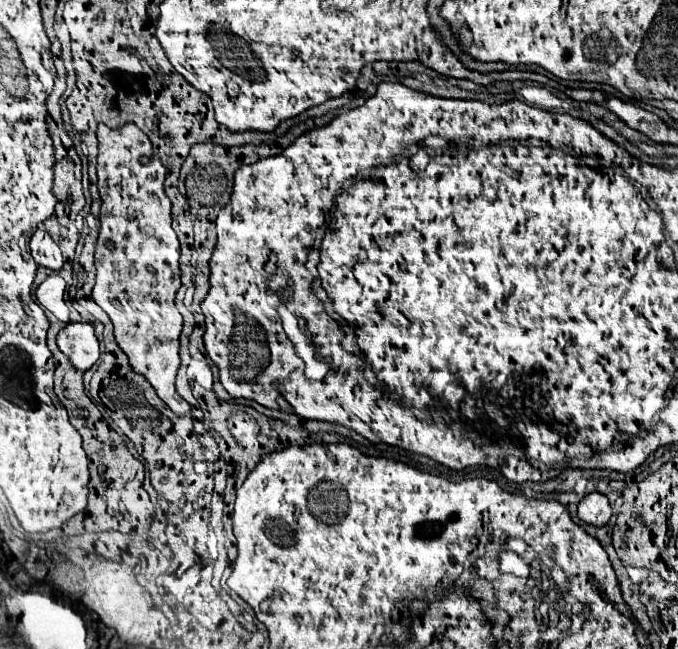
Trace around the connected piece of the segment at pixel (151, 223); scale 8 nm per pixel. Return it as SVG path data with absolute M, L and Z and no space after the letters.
M104 123L98 125L98 191L102 199L100 209L100 235L96 241L96 285L92 299L108 313L114 325L114 337L120 349L128 355L136 373L144 375L154 387L156 395L176 413L190 413L190 405L176 393L176 371L180 367L180 331L182 315L174 305L174 295L180 289L180 243L172 229L170 199L164 193L166 169L154 155L152 143L134 123L126 123L118 129L110 129Z

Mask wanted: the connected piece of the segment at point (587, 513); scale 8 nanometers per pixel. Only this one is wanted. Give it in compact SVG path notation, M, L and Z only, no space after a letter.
M594 491L594 493L588 493L580 499L578 503L578 517L584 521L584 523L590 523L590 525L606 525L608 519L612 515L612 509L610 509L610 503L608 499Z

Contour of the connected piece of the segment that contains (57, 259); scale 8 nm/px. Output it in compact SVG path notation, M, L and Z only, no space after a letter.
M40 227L34 237L30 239L31 255L38 265L58 271L62 267L62 253L60 247L52 241L52 237Z

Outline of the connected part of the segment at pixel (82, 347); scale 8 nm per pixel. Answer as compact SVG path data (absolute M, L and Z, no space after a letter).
M84 321L68 323L64 329L60 329L56 343L78 371L88 371L100 357L94 327Z

